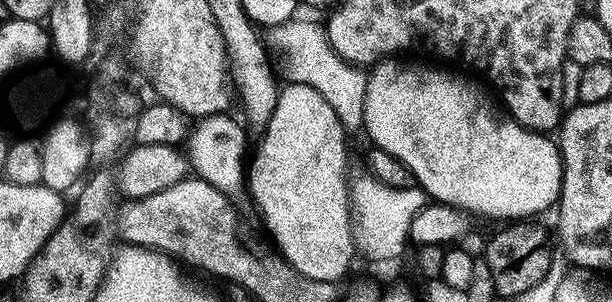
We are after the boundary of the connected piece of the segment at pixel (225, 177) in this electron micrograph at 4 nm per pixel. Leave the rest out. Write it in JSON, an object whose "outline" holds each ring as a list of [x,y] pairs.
{"outline":[[[231,113],[211,114],[199,119],[191,127],[186,139],[186,153],[195,177],[206,180],[206,184],[214,184],[218,192],[222,192],[231,200],[241,215],[253,213],[254,203],[246,189],[246,158],[244,148],[250,143],[245,127],[232,119]]]}

